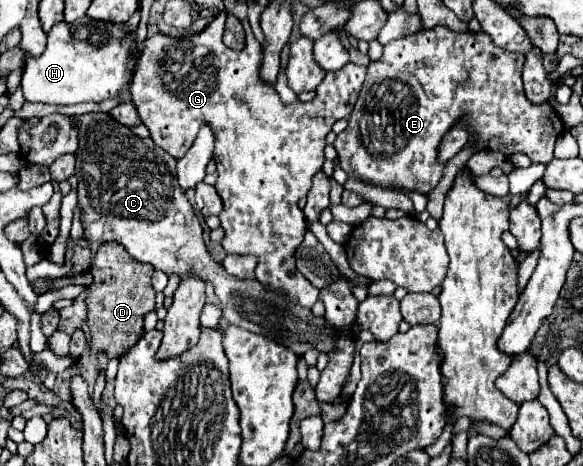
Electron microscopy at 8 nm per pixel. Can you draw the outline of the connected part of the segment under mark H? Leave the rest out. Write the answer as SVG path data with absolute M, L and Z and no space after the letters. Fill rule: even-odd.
M87 16L71 24L65 22L55 24L47 32L45 52L37 58L35 56L27 58L21 78L21 90L27 102L63 106L79 102L101 102L105 98L115 98L121 88L129 88L137 60L133 58L133 51L136 49L134 33L125 33L123 24L95 22ZM94 28L100 32L93 32Z

